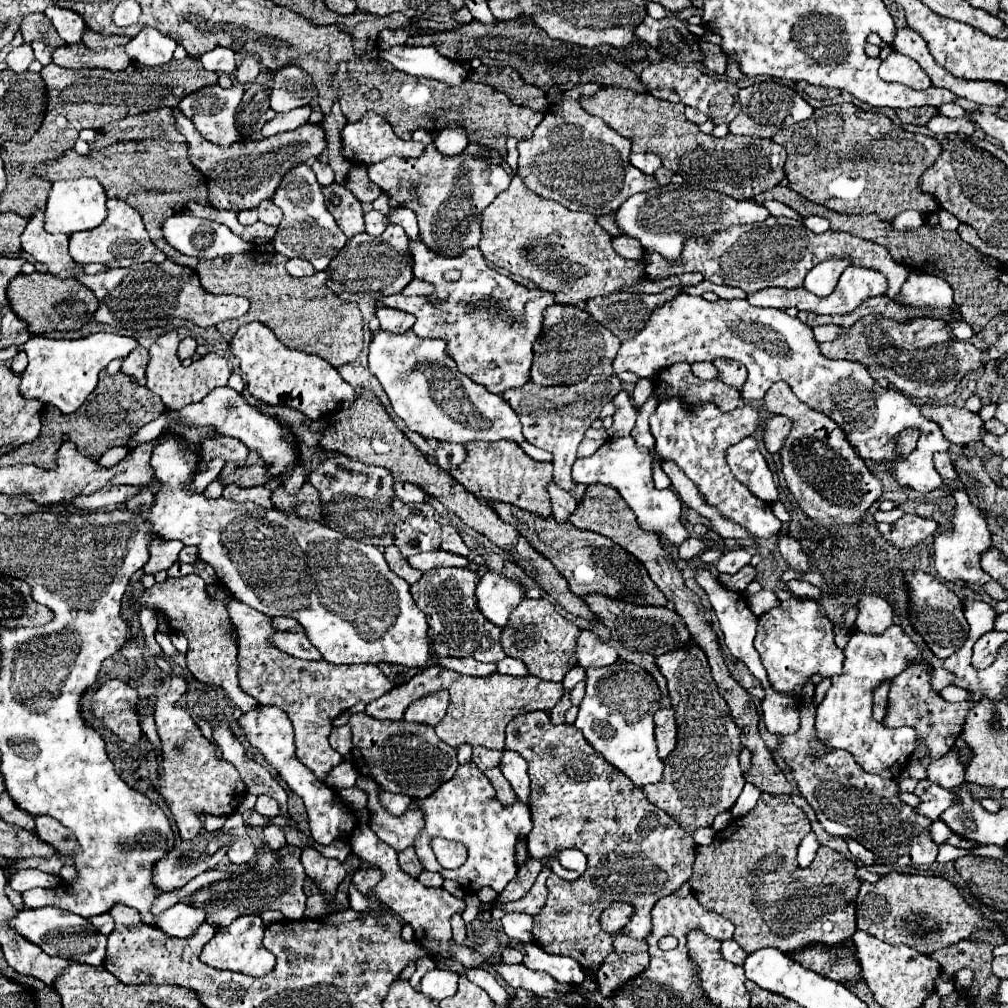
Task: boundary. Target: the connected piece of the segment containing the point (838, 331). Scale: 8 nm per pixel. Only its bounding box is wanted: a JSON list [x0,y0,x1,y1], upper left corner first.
[813,325,847,343]

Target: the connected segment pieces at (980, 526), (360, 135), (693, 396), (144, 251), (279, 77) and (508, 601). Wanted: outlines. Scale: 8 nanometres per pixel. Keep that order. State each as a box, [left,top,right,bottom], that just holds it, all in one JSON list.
[[933,491,991,583],[341,113,425,163],[653,363,741,411],[69,199,167,267],[271,65,313,113],[475,569,527,627]]

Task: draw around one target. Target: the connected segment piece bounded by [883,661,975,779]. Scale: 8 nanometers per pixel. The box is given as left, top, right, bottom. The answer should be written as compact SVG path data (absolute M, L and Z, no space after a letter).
M927 661L911 665L903 673L899 673L891 681L889 707L887 707L889 711L887 711L887 717L883 721L887 727L909 725L909 727L913 727L919 733L919 739L927 741L927 745L929 745L929 759L925 759L921 763L921 767L909 767L909 773L915 779L923 779L927 775L925 767L929 765L929 761L933 761L935 757L943 757L955 745L955 741L963 733L963 725L965 725L967 713L975 705L973 701L963 701L963 703L949 703L949 701L945 701L931 687L931 673L933 673L933 665L927 663Z

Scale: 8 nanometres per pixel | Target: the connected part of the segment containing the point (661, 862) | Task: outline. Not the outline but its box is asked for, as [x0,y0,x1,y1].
[505,711,695,989]

